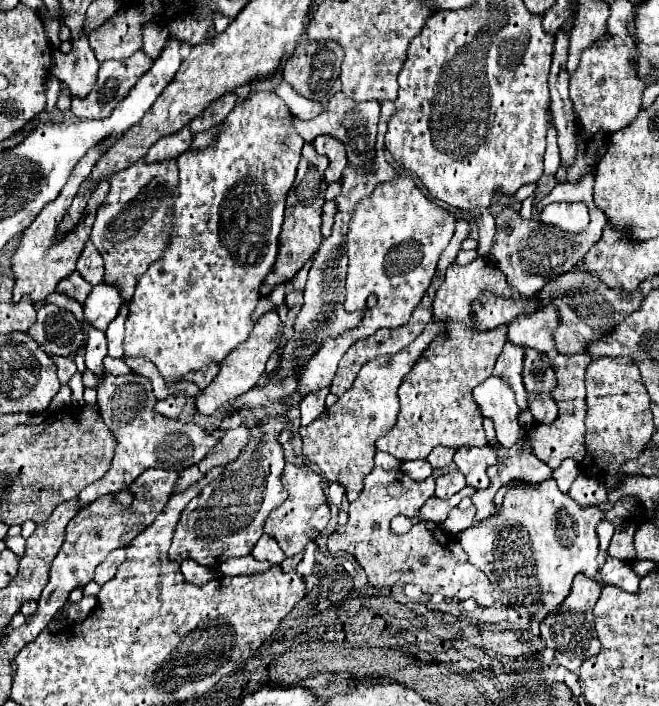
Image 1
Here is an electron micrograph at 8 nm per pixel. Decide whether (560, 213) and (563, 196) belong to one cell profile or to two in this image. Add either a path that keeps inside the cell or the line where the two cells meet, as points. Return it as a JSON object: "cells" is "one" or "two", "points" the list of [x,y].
{"cells":"two","points":[[537,215],[549,203],[584,201],[588,205],[591,220],[583,232],[571,233],[564,232],[558,227],[545,225],[537,217]]}

